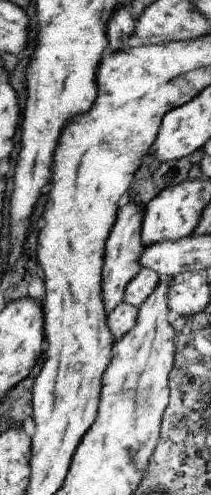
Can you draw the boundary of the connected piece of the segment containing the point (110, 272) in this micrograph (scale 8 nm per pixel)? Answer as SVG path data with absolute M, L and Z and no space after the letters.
M124 199L124 203L120 203L118 207L118 215L116 215L116 223L108 235L106 241L106 249L104 249L104 265L102 265L102 299L104 299L104 307L110 315L110 311L114 311L114 307L118 303L124 301L124 289L126 285L140 273L142 265L140 265L140 255L146 249L140 237L140 227L142 227L142 205L138 205L136 201Z

